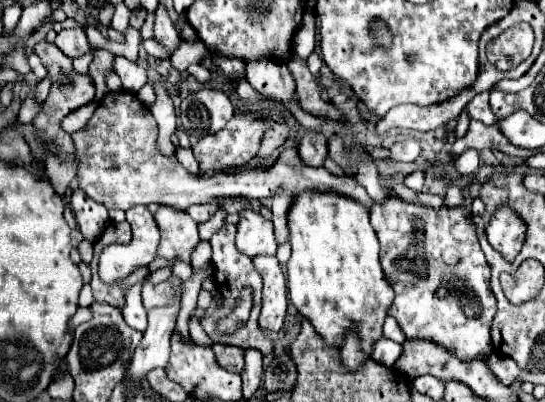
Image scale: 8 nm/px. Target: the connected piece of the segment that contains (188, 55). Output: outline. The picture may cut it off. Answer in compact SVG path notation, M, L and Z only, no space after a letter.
M197 38L195 42L185 42L185 44L181 44L179 48L177 48L177 52L171 56L171 64L177 68L177 70L181 70L181 72L185 72L185 68L189 66L189 64L199 64L199 60L203 58L203 56L207 56L207 46L203 46L203 42Z

